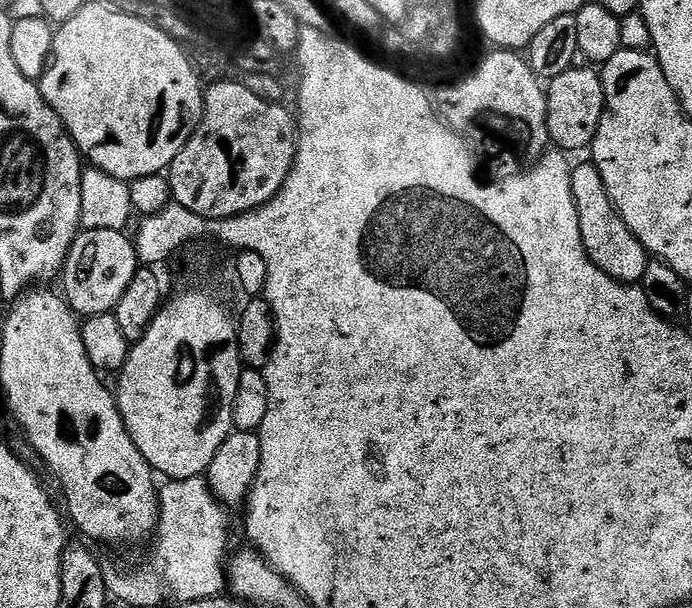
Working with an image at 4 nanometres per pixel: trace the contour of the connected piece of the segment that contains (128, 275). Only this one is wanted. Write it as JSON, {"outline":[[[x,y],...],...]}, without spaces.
{"outline":[[[93,228],[77,235],[62,269],[62,295],[77,317],[107,316],[118,306],[122,294],[126,294],[134,274],[138,271],[138,261],[135,243],[129,237],[127,240],[124,235],[121,230]]]}

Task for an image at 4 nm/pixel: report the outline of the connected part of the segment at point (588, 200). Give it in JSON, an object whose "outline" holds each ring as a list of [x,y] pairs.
{"outline":[[[585,162],[572,168],[570,191],[576,203],[578,231],[588,257],[610,278],[621,280],[624,284],[639,285],[646,274],[649,254],[642,242],[638,242],[638,238],[626,226],[626,222],[622,222],[622,218],[617,216],[616,207],[610,202],[610,194],[606,194],[602,174],[595,164]]]}

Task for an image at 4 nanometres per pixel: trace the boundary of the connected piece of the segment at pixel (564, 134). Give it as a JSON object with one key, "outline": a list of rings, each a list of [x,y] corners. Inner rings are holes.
{"outline":[[[595,67],[568,68],[547,81],[548,138],[557,149],[573,154],[591,145],[604,113],[604,81]]]}

